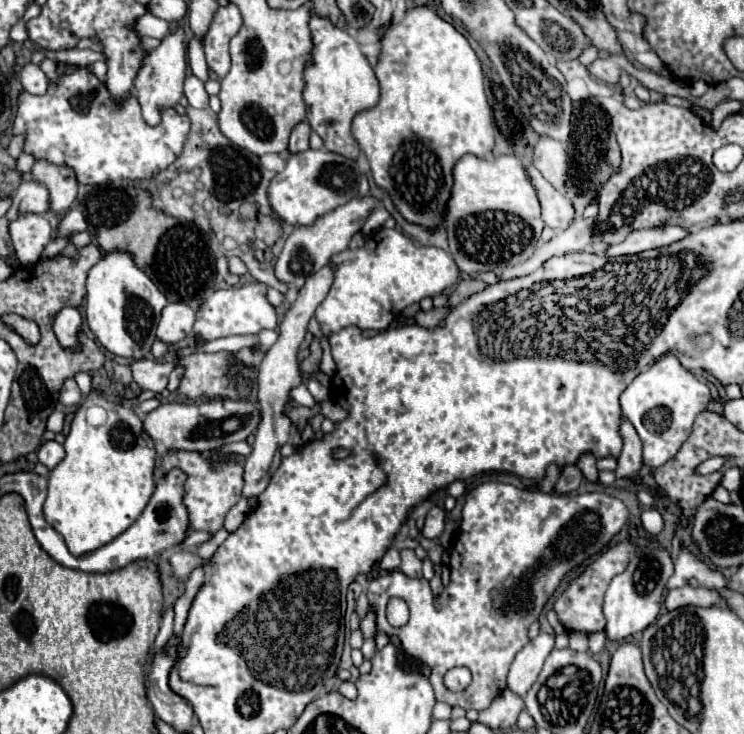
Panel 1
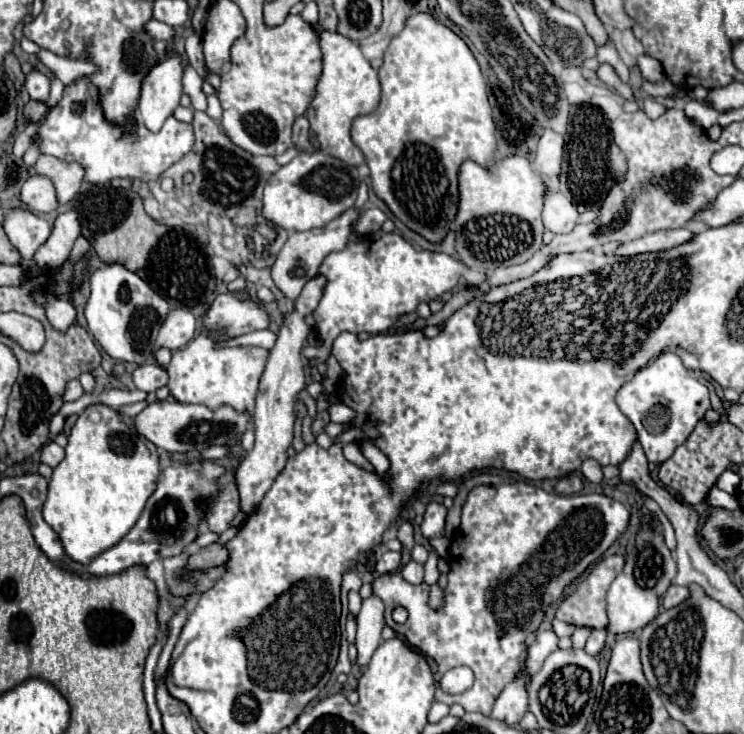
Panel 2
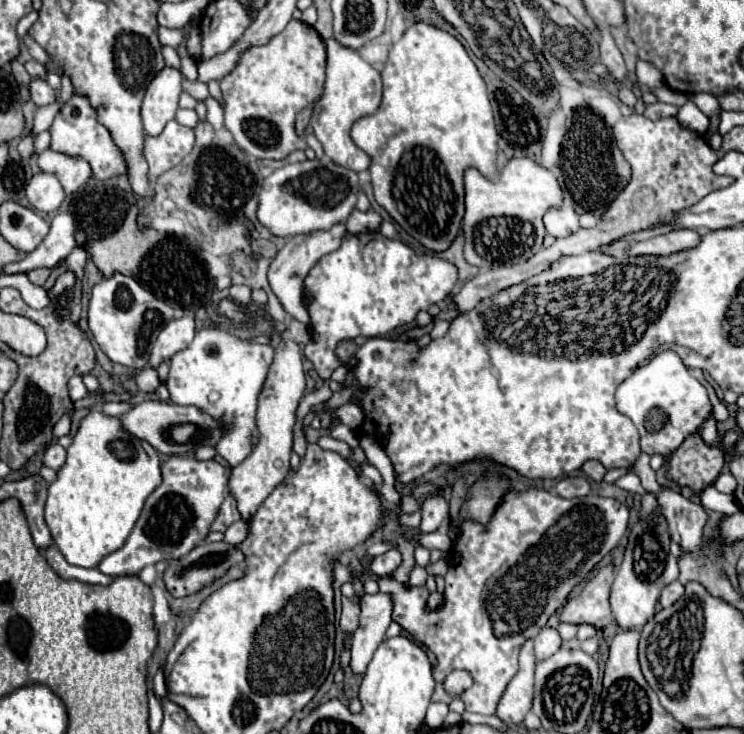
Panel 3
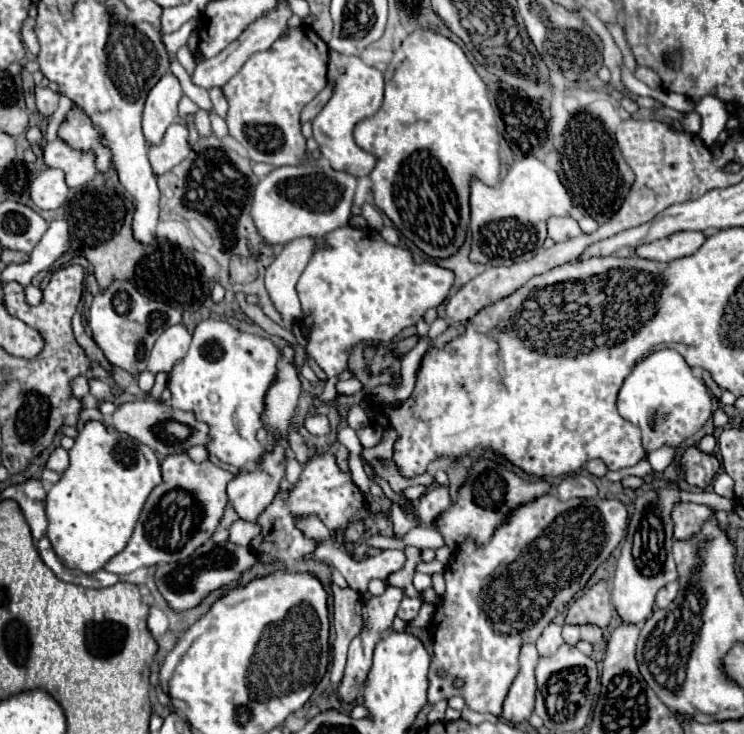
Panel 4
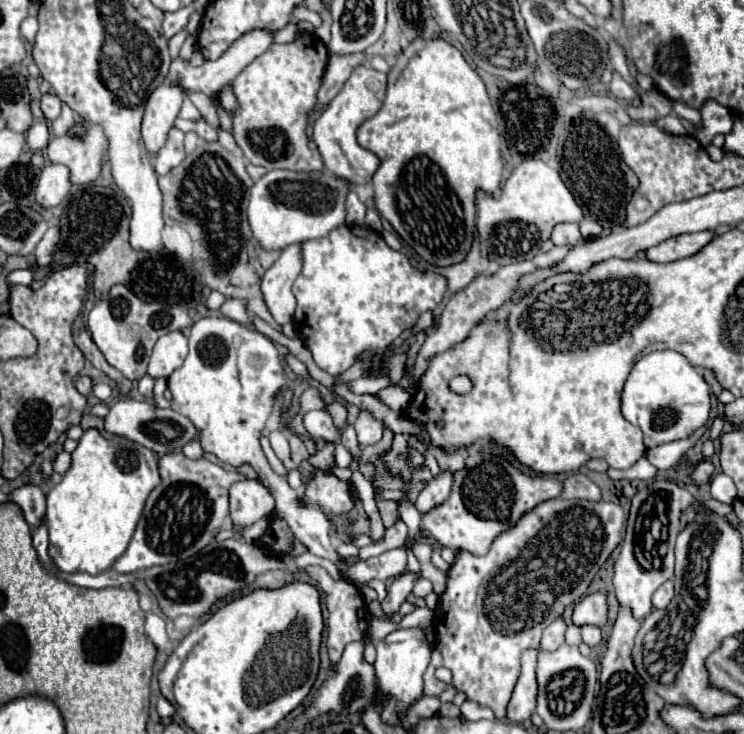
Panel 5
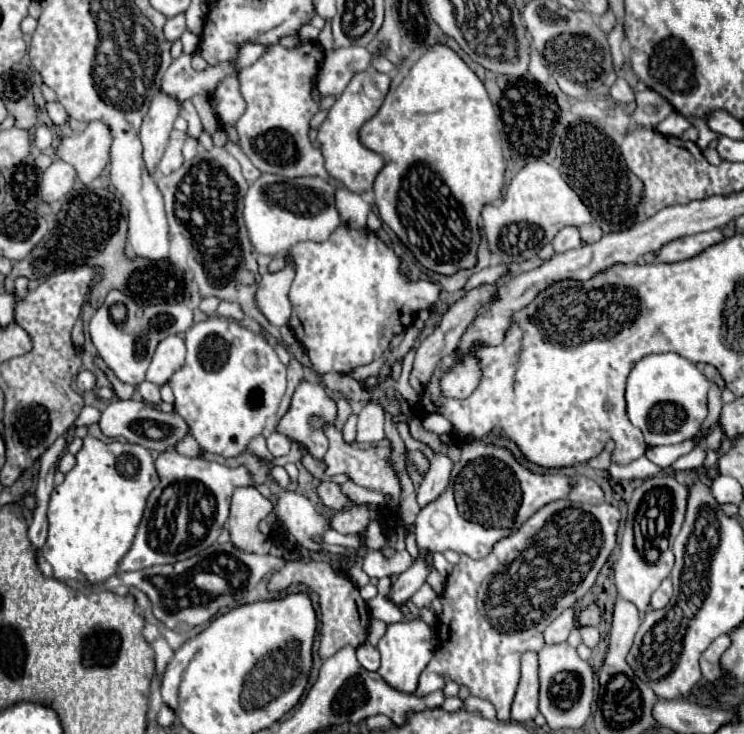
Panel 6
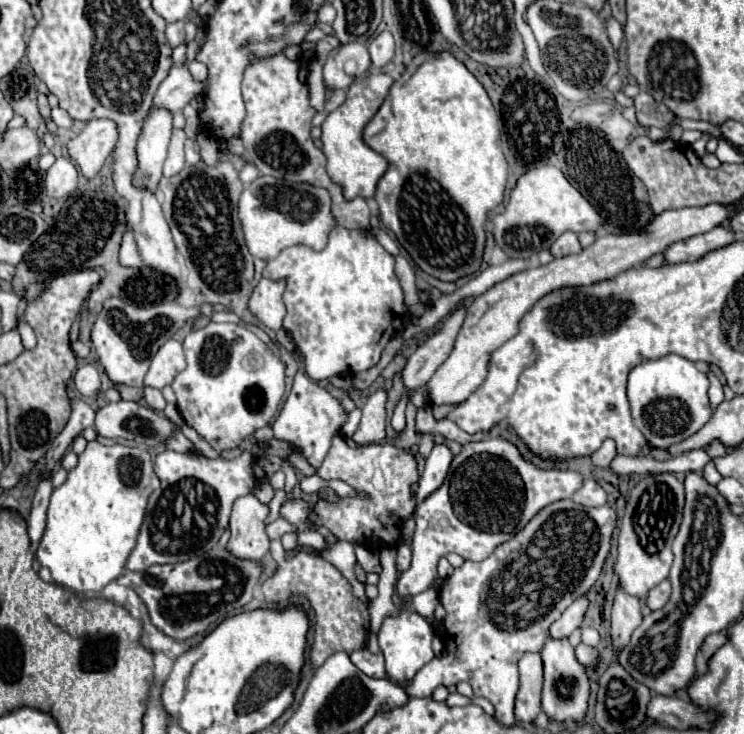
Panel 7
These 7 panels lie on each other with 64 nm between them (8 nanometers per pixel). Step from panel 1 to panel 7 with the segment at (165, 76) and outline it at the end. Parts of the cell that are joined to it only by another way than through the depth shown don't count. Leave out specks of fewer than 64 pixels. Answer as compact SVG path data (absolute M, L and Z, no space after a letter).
M152 112L146 118L136 142L138 166L132 174L132 184L136 188L146 188L154 194L158 192L162 166L166 160L168 144L170 144L170 134L172 134L170 112Z

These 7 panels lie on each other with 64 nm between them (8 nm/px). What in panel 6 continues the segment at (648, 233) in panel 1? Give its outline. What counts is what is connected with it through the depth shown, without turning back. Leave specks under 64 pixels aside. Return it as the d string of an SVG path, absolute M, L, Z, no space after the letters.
M720 228L710 230L710 232L702 232L702 234L694 234L694 236L686 236L680 240L672 240L672 244L666 244L664 248L660 248L660 252L656 252L658 262L680 262L680 260L688 260L698 256L700 252L704 252L706 248L722 242L726 236Z

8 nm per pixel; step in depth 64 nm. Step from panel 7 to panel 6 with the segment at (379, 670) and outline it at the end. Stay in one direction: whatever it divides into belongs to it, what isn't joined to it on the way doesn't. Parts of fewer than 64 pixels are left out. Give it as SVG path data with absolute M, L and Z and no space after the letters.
M365 642L360 648L356 648L356 658L360 666L368 672L378 672L380 668L380 654L376 648Z

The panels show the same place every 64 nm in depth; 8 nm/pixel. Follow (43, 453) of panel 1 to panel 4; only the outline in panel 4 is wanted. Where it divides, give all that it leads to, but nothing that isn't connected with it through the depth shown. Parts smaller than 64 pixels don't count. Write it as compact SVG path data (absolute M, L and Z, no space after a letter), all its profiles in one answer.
M56 448L56 450L50 454L46 468L62 474L62 472L68 468L68 452L66 452L64 448Z

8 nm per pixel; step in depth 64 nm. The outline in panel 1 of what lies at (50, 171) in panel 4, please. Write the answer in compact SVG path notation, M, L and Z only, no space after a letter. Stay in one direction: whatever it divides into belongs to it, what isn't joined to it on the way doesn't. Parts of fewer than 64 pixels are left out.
M24 180L20 188L14 194L12 208L8 210L6 218L12 220L12 216L18 216L20 212L34 212L34 214L44 214L50 210L50 192L44 184L36 180Z

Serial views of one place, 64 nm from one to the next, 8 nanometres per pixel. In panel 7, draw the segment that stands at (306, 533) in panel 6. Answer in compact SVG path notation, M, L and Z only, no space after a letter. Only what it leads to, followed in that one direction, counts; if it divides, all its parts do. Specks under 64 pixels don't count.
M290 500L290 502L284 502L282 504L282 510L280 510L280 516L286 518L290 524L294 524L298 530L308 530L312 528L310 524L310 508L304 500Z

